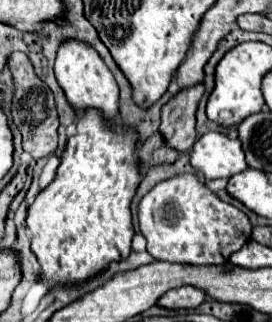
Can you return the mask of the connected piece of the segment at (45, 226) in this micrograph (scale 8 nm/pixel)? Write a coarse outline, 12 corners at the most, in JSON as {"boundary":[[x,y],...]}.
{"boundary":[[78,117],[28,209],[40,279],[130,255],[132,125]]}

